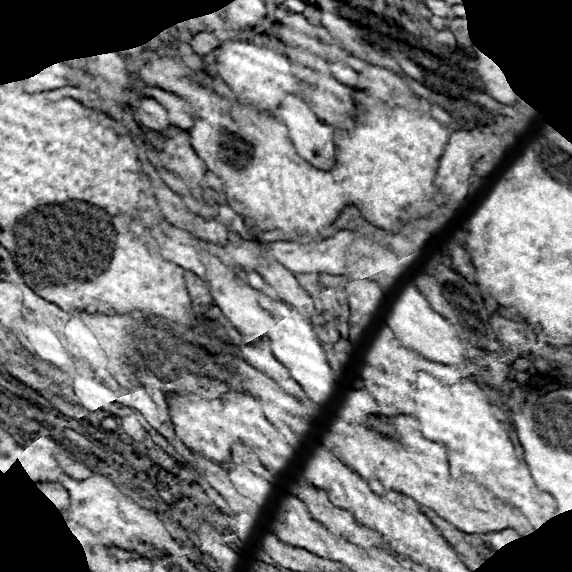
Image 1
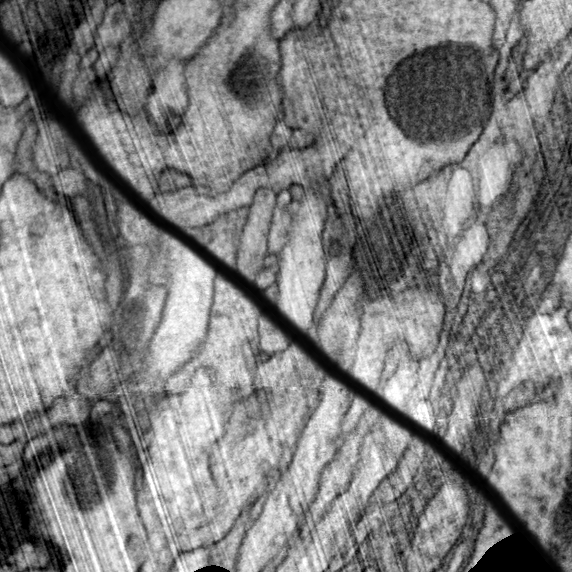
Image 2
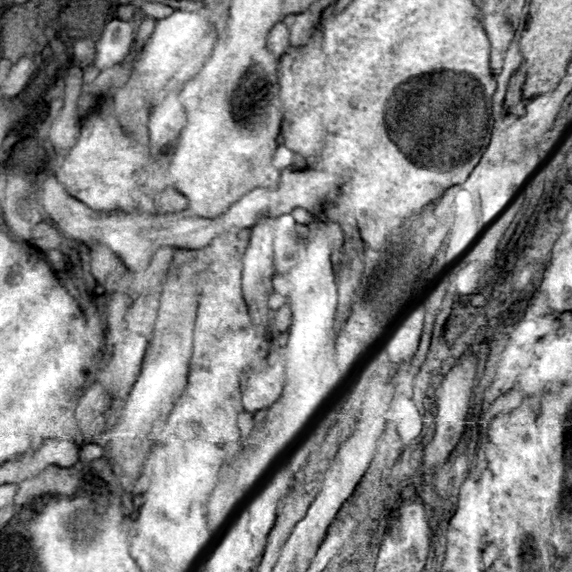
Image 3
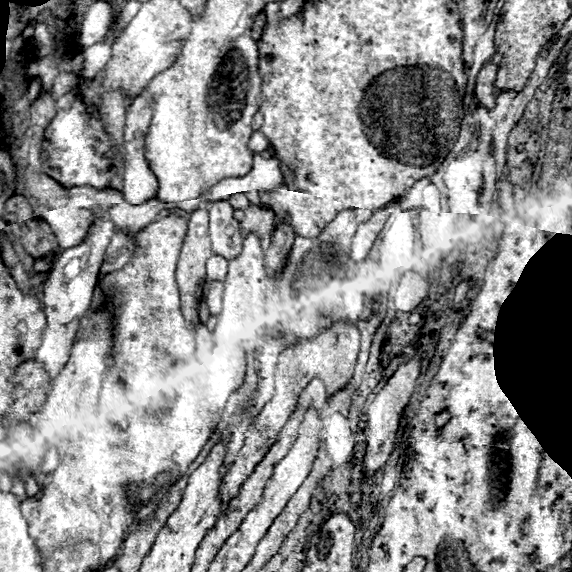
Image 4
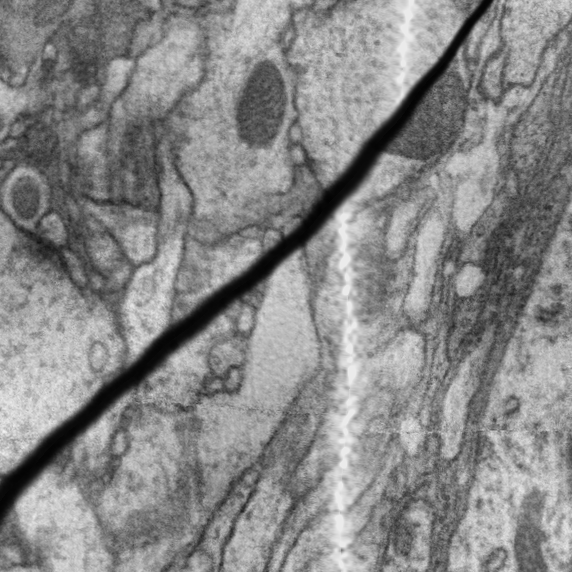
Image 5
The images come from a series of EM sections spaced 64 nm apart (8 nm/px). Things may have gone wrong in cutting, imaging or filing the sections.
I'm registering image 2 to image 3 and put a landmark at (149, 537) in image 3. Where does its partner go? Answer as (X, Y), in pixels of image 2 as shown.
(153, 491)

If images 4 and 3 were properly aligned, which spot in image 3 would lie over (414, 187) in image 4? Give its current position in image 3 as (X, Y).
(447, 195)

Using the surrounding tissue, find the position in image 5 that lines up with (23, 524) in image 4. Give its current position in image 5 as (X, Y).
(92, 506)

